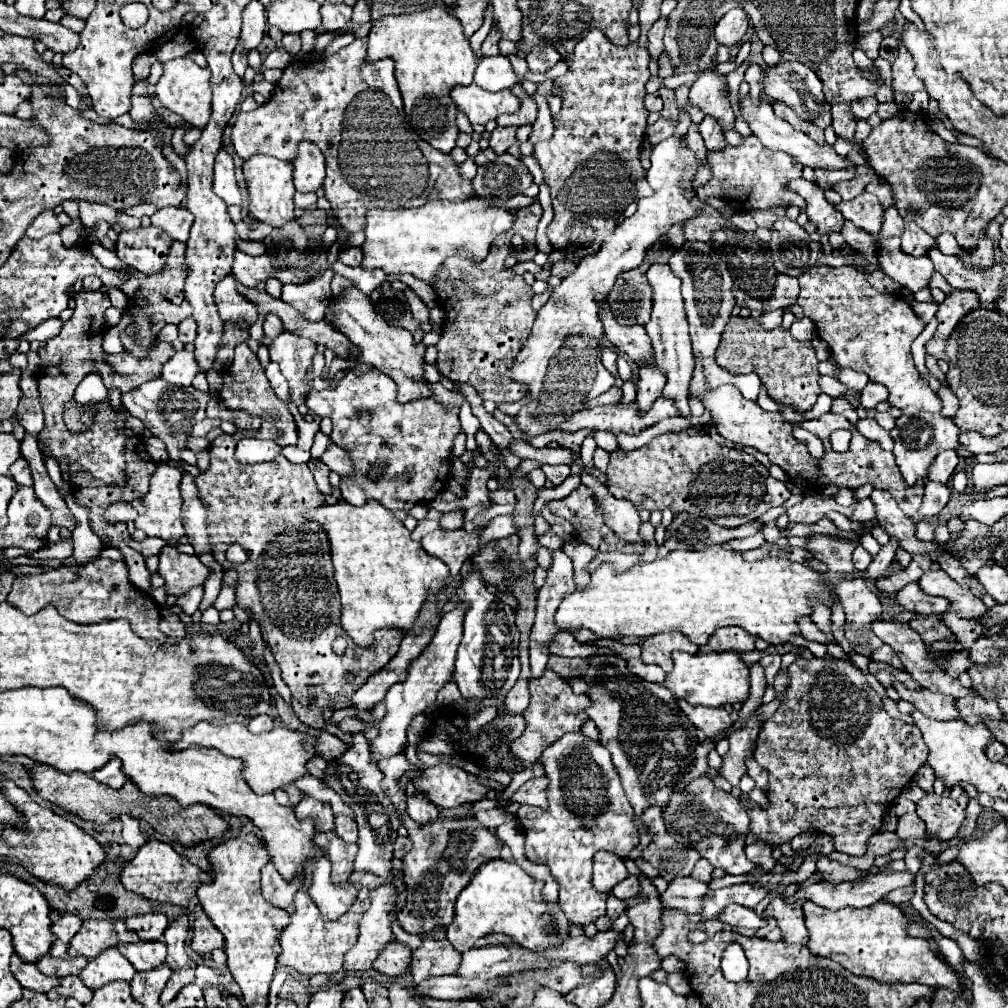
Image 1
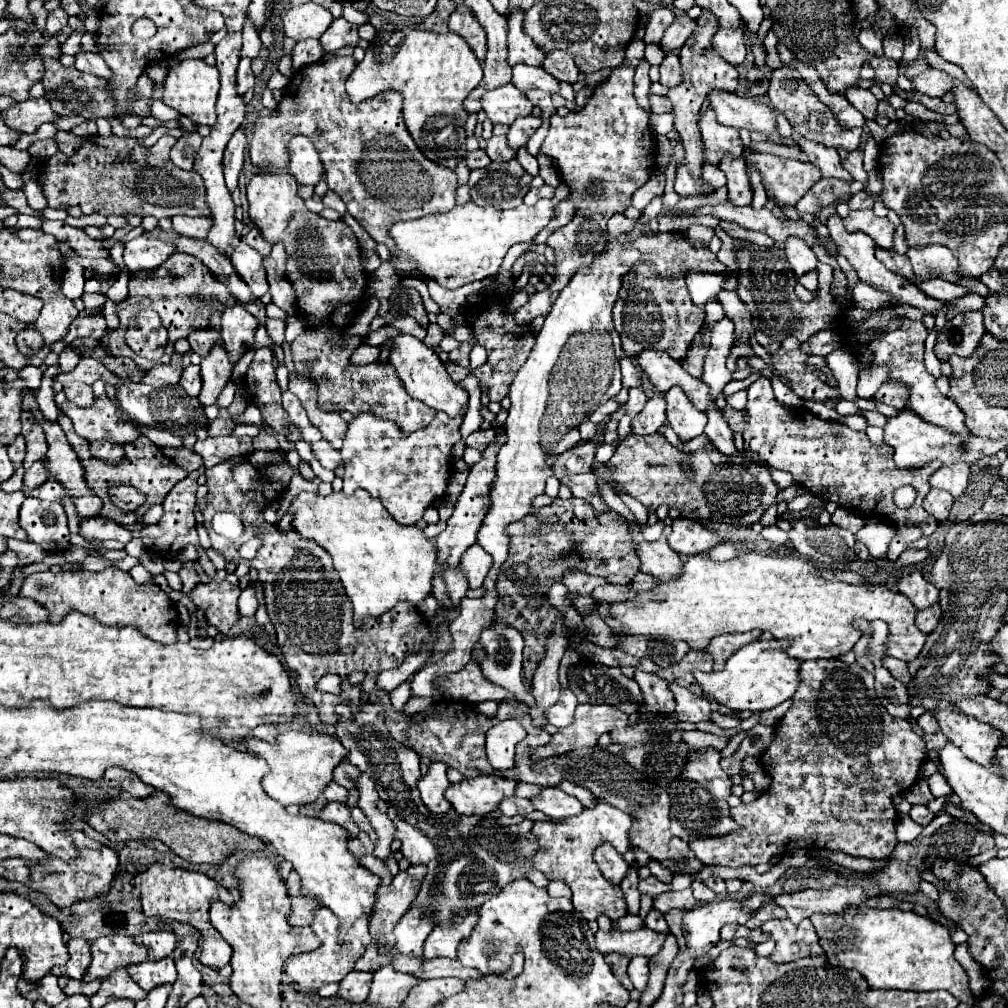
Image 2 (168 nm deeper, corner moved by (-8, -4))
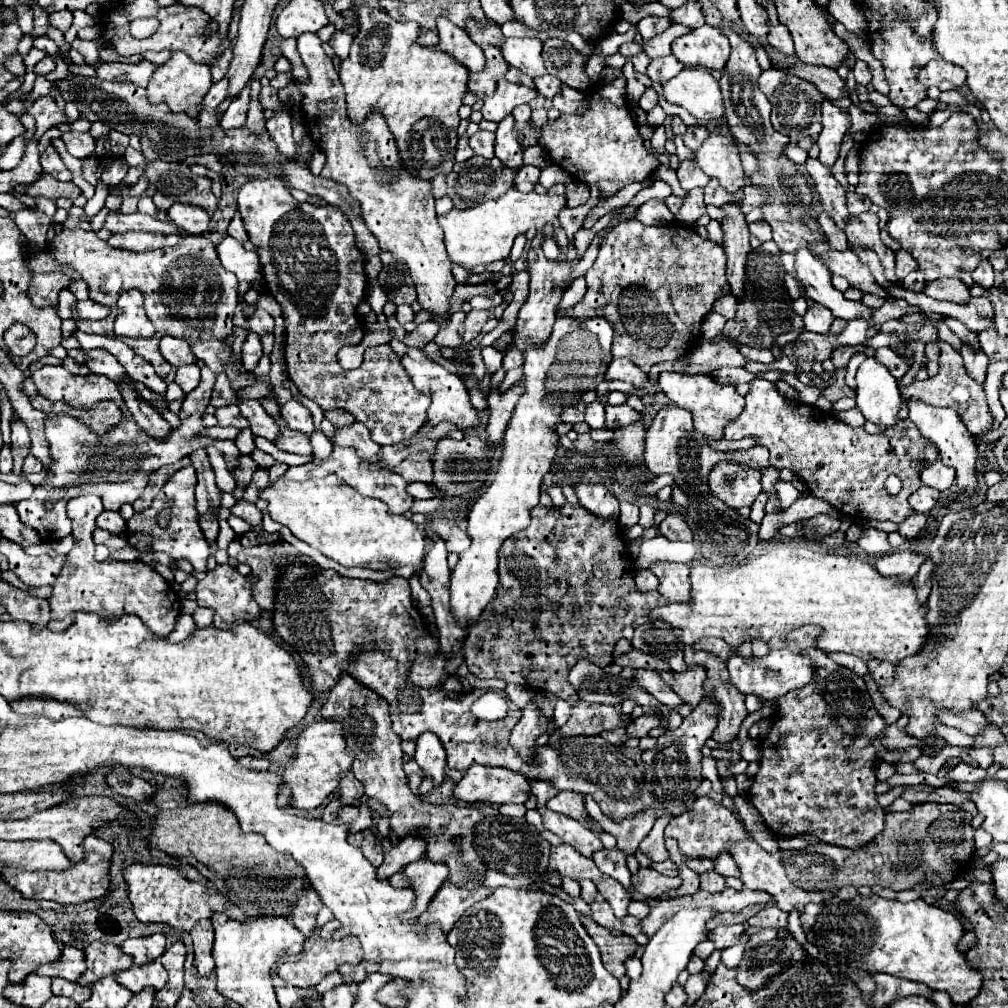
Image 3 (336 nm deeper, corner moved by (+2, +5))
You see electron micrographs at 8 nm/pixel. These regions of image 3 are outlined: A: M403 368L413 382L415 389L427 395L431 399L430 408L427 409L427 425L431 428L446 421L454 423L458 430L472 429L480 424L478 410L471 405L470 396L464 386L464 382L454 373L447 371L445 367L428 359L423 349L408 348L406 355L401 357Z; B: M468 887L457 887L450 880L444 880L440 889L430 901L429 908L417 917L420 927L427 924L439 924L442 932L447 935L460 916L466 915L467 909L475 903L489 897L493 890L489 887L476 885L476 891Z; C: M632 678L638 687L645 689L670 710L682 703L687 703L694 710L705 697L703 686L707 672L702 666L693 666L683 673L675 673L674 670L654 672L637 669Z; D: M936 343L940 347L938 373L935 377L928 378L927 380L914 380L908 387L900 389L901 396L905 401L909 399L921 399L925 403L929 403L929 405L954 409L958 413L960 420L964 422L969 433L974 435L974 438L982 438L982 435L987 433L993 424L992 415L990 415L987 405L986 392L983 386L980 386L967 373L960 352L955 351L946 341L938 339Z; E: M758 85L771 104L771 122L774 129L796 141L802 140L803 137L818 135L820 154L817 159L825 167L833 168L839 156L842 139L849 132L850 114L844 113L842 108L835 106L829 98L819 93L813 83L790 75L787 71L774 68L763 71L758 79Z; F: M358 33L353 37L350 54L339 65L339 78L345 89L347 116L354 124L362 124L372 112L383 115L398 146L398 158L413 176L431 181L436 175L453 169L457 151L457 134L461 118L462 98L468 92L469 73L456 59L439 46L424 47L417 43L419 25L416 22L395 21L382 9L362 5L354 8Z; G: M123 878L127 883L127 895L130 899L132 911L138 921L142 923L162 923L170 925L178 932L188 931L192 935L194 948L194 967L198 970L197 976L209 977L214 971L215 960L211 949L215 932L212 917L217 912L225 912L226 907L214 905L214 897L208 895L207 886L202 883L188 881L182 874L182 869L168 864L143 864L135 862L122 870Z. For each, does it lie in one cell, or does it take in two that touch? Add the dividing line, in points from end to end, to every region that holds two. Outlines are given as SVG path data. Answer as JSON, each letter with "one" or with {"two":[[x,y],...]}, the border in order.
{"A":"one","B":"one","C":{"two":[[659,672],[659,676],[683,702]]},"D":"one","E":{"two":[[824,97],[820,104],[822,128],[817,134]]},"F":"one","G":"one"}

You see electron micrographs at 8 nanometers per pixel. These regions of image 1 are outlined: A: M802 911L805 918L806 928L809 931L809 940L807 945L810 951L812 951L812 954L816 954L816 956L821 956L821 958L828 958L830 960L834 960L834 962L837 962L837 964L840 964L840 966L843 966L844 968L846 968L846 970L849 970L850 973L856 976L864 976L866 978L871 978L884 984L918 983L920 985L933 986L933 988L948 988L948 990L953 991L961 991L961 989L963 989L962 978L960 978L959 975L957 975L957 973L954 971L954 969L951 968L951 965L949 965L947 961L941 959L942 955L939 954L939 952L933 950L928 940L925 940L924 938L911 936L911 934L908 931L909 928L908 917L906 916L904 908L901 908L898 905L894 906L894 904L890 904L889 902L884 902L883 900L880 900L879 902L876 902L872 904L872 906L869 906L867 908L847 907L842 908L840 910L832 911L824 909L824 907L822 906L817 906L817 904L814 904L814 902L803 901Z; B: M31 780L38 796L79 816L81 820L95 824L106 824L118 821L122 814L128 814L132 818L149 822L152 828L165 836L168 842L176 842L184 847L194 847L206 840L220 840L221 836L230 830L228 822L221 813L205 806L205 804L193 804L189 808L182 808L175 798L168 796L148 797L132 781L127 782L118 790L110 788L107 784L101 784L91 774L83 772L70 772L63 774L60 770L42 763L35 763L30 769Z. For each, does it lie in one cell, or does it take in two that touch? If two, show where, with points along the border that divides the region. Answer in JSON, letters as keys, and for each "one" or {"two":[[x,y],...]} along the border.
{"A":"one","B":"one"}

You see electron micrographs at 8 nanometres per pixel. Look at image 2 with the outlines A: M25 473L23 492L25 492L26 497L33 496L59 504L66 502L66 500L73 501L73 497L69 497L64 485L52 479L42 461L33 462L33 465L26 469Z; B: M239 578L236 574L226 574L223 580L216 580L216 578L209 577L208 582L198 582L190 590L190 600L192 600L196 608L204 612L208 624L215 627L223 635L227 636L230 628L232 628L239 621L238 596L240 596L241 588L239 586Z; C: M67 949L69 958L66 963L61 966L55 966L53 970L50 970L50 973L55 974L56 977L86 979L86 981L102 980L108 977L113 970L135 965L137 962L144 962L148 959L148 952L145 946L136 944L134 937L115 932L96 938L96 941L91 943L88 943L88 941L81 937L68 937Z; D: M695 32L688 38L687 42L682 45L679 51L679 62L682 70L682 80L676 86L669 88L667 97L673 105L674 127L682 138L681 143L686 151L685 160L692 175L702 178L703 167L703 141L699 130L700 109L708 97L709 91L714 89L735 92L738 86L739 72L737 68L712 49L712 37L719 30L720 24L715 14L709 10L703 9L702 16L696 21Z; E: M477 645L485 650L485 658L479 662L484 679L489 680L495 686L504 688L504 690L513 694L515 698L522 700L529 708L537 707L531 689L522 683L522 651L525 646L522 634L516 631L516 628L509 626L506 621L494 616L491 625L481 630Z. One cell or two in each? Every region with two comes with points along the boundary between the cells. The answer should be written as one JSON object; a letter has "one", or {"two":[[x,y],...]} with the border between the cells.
{"A":{"two":[[50,476],[36,487],[24,489]]},"B":"one","C":{"two":[[89,943],[91,959],[82,976],[83,978]]},"D":"one","E":"one"}

